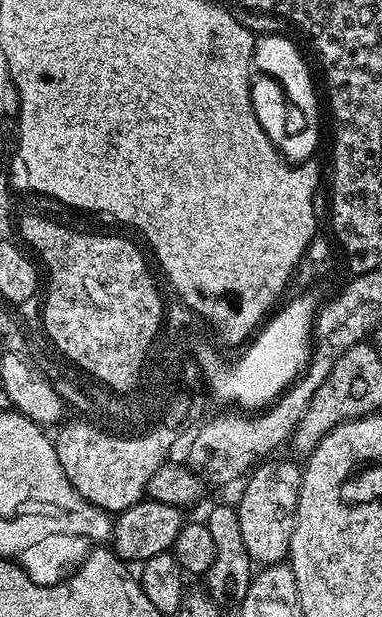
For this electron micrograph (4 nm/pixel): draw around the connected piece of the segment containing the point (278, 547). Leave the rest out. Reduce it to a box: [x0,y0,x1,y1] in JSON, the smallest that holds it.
[236,459,302,566]

